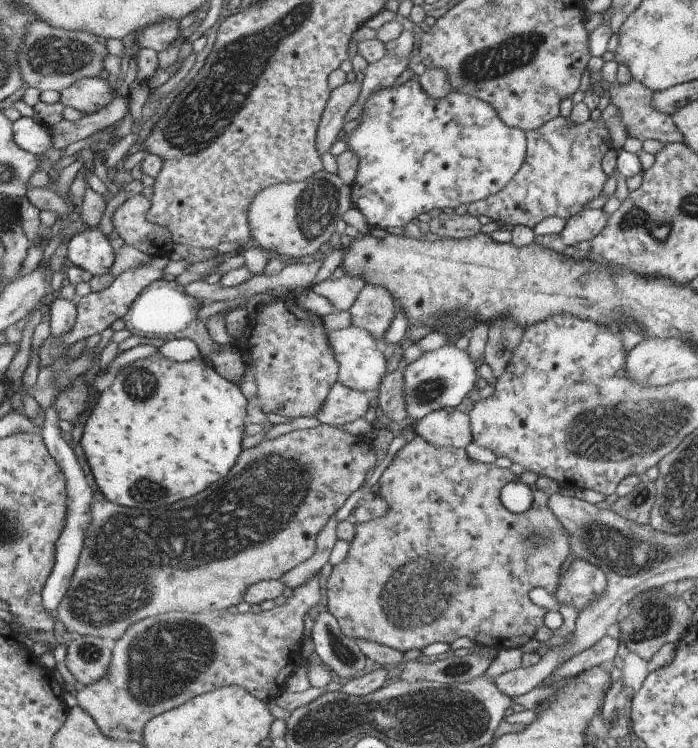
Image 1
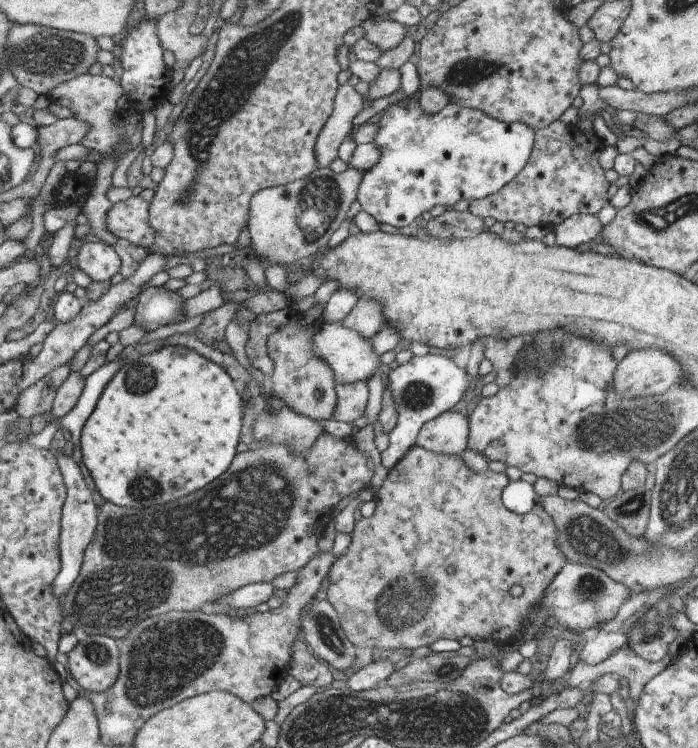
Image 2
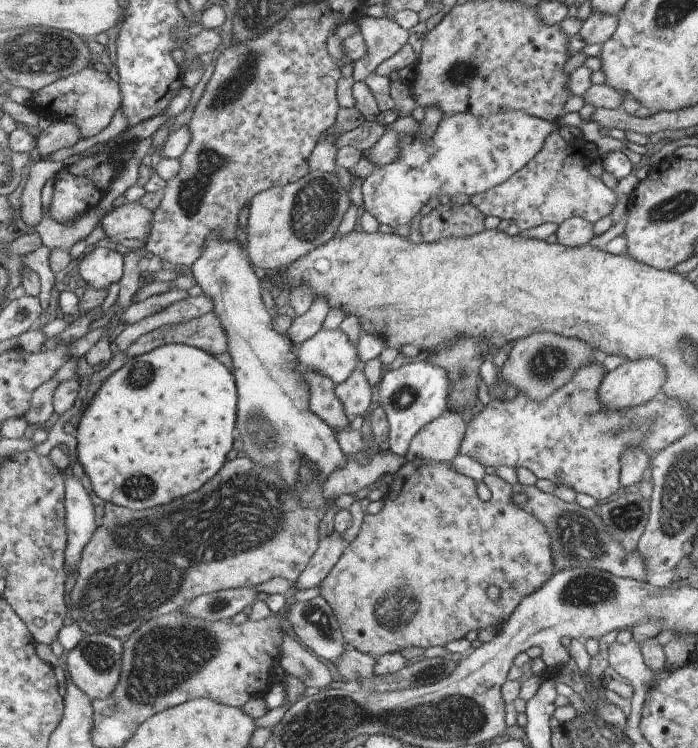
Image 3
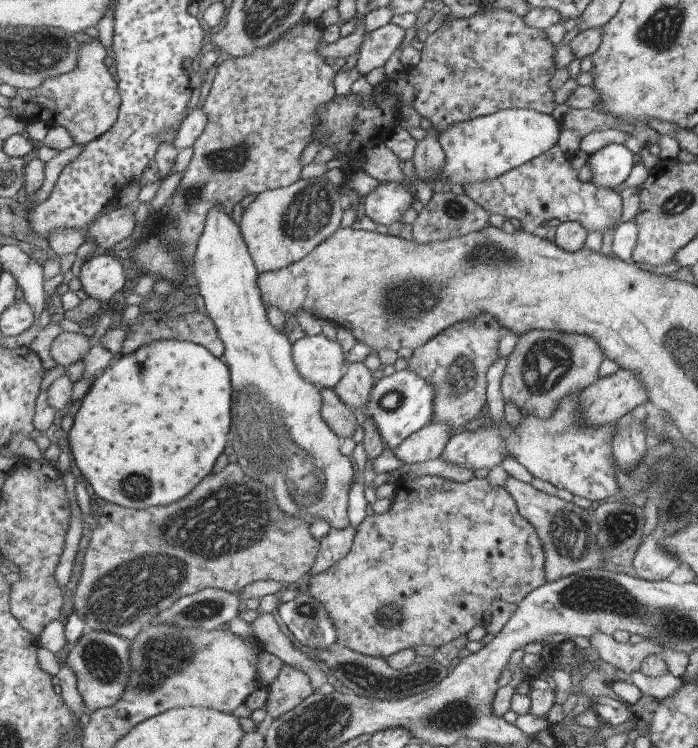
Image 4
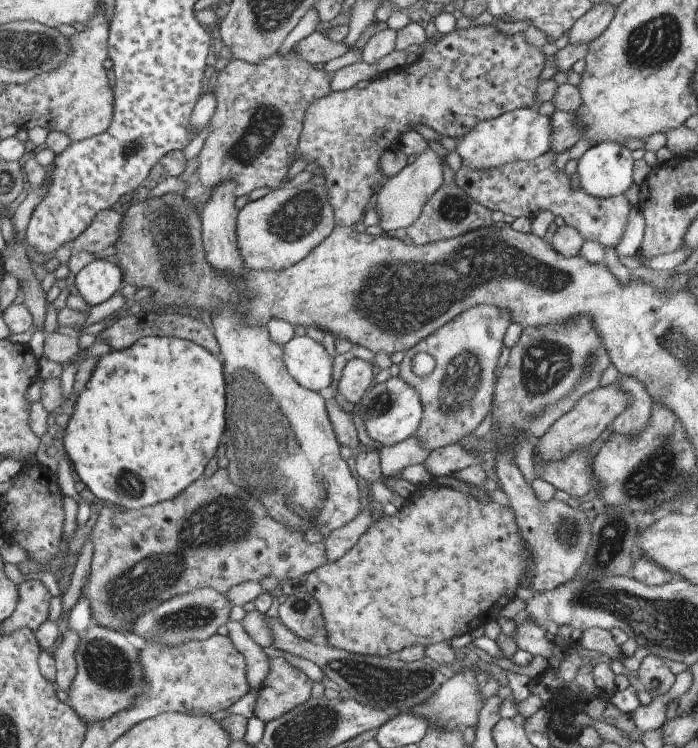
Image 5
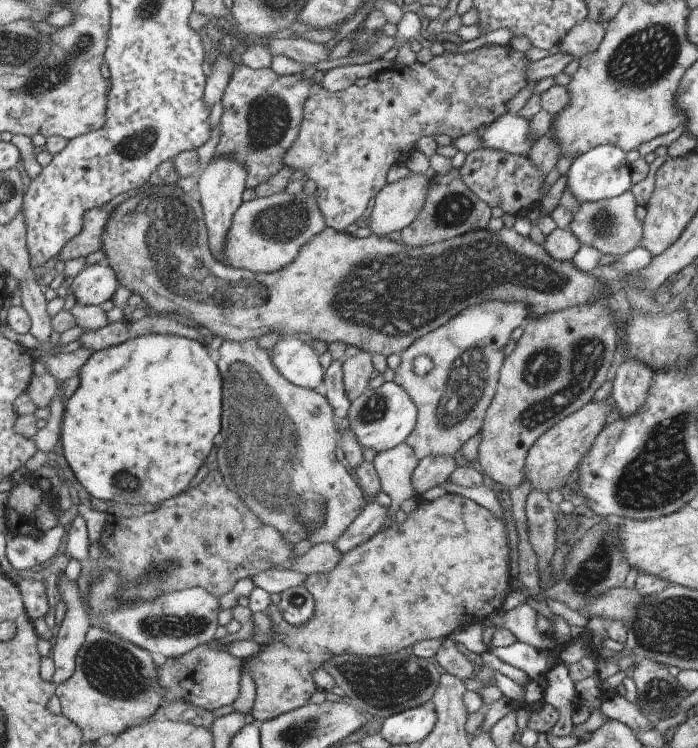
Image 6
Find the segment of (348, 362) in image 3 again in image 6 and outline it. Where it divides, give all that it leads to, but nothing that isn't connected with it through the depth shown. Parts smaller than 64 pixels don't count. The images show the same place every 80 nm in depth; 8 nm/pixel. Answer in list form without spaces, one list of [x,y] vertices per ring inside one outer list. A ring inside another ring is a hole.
[[[281,336],[269,350],[268,355],[278,373],[295,386],[314,389],[322,382],[319,357],[313,347],[303,344],[297,336]]]

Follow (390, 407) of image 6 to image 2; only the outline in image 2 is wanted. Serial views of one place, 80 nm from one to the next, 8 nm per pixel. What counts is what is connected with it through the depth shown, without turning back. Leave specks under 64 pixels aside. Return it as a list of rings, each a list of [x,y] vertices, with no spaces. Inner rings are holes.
[[[427,353],[423,356],[413,356],[405,364],[391,369],[385,384],[396,412],[396,421],[388,432],[388,445],[380,452],[380,460],[383,468],[391,471],[395,463],[414,446],[423,423],[453,408],[471,385],[471,379],[465,370],[460,369],[451,359],[441,354],[436,356]]]

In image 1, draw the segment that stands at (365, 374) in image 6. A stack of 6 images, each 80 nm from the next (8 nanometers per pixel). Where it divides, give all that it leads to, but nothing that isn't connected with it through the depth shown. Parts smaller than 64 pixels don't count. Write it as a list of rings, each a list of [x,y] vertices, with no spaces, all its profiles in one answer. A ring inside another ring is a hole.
[[[338,382],[331,385],[317,420],[323,425],[341,427],[357,418],[361,418],[368,411],[371,395],[361,389],[350,389]]]

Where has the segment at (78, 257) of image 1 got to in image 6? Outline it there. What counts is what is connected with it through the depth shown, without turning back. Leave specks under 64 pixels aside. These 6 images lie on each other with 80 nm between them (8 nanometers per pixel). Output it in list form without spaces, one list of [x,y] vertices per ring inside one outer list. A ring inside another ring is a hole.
[[[106,261],[98,262],[81,270],[71,285],[77,303],[99,308],[111,301],[120,286],[118,275]]]

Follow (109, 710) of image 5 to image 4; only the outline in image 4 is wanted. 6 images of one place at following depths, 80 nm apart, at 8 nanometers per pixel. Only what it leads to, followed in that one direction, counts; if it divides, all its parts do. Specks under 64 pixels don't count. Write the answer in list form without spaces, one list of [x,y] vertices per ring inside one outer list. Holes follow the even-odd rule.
[[[93,629],[85,630],[83,636],[70,649],[69,663],[78,676],[78,689],[84,698],[84,706],[89,714],[116,705],[130,685],[132,673],[133,640],[123,635]]]

